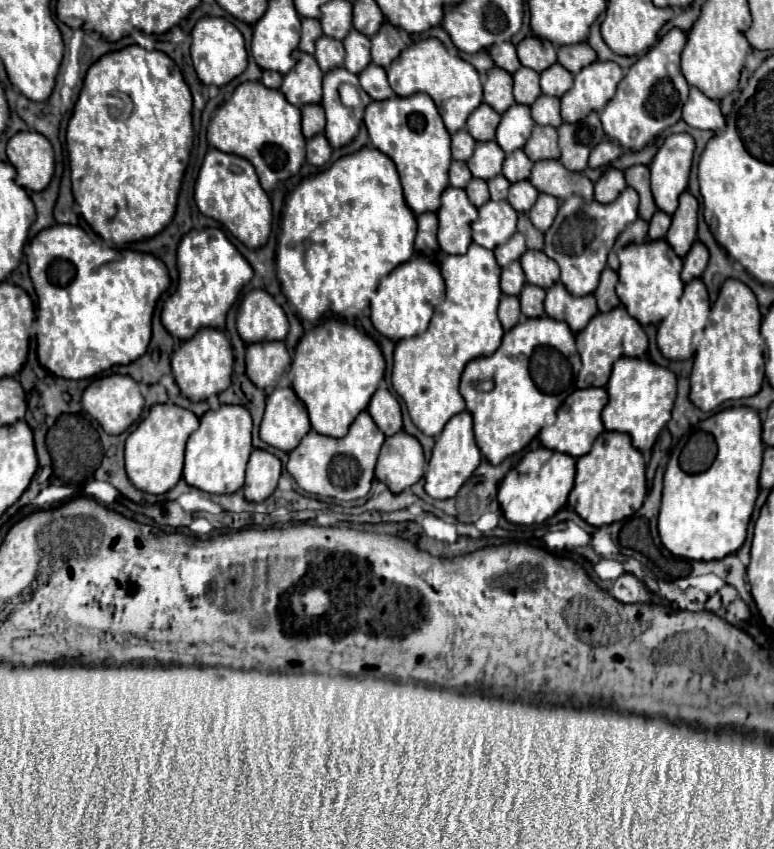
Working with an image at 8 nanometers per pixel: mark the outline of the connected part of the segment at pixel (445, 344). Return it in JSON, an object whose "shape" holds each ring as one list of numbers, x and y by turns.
{"shape":[[471,244,467,254,443,256,439,266,441,266,441,274,447,286,445,300,435,308,429,328,423,334,394,342,395,360,393,360,393,374,391,374,393,388,405,400,413,424,427,436,439,436,447,420,465,410,465,400,459,394,459,378,465,364,477,356,493,354,499,348,501,338,503,338,503,328,497,318,497,306,501,300,501,288,499,288,501,268,495,262,493,252,487,248,481,248,479,244]]}

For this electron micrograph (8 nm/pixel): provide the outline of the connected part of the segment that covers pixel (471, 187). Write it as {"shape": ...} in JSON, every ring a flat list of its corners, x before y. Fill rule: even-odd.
{"shape":[[471,178,471,182,467,184,465,192,467,192,469,200,471,200,477,208,489,200,489,190,487,190,487,182,485,182,485,180]]}

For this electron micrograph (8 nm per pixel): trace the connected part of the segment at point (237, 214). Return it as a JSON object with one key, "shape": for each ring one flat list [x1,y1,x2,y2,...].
{"shape":[[209,148,195,180,195,202,199,210,221,222,247,248,259,248,271,234,271,200,261,188,257,172,249,160]]}

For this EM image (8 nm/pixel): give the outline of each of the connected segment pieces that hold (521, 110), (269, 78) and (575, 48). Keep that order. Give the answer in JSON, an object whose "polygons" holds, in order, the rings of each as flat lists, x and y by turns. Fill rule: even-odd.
{"polygons":[[[513,104,503,116,501,116,501,124,497,128,497,144,503,148,505,154,523,148,525,140,529,138,531,130,533,130,533,118,529,112,527,104]],[[263,70,263,78,261,78,261,82,267,86,267,88,279,88,281,86,281,80,283,80,283,76,279,74,279,72,269,72,269,70]],[[585,42,585,44,569,44,569,48,557,48,557,58,559,64,565,66,569,72,577,74,581,68,589,66,593,60,597,60,595,50]]]}

